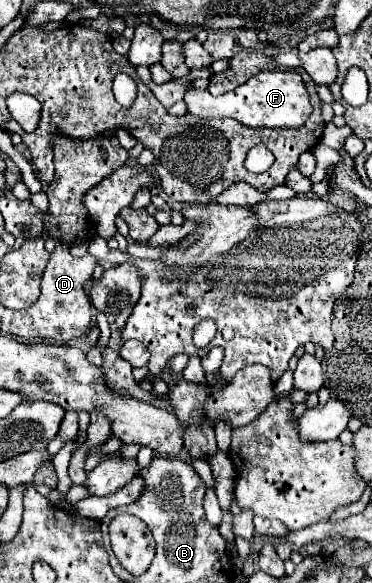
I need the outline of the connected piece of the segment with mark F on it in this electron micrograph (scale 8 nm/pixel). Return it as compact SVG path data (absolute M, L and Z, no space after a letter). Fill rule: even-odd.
M293 70L259 72L253 78L249 78L245 84L219 98L211 96L209 90L189 88L185 94L185 102L187 102L189 114L193 116L199 116L199 118L231 117L253 128L265 128L265 126L267 128L299 128L307 122L307 118L313 112L307 86L301 74Z

